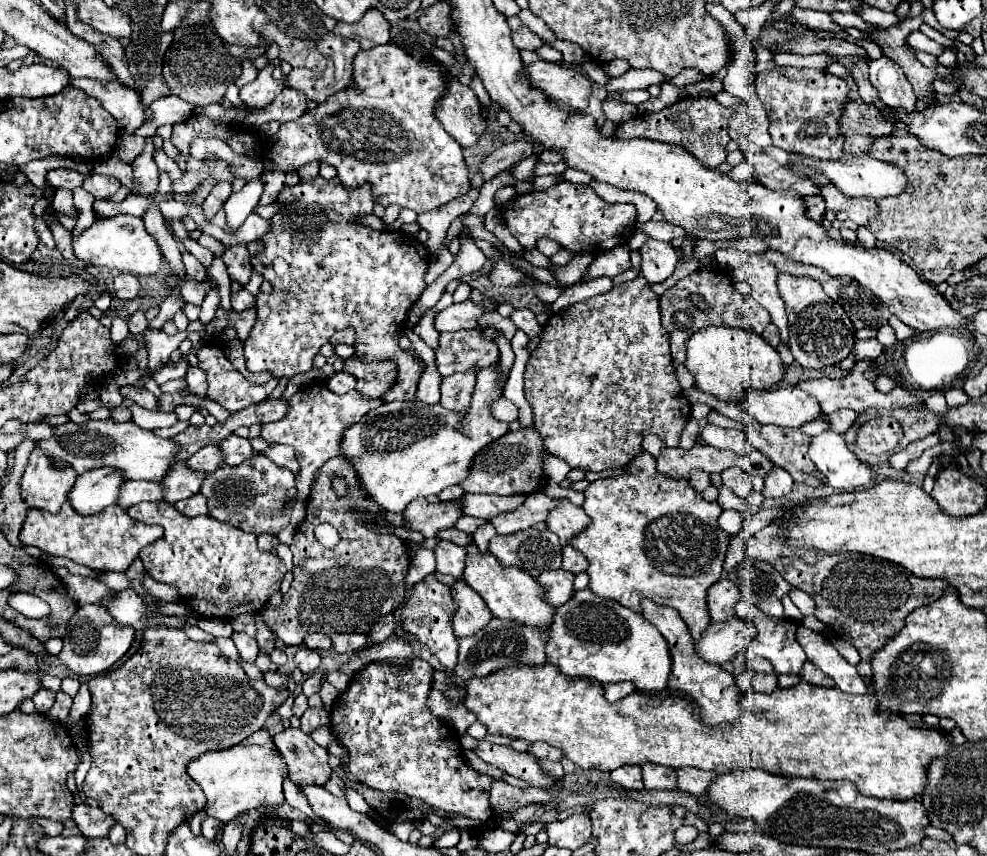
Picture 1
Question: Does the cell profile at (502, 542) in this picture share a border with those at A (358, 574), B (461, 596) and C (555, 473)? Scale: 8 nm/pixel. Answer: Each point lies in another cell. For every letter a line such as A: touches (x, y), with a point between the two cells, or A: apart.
A: apart
B: apart
C: apart

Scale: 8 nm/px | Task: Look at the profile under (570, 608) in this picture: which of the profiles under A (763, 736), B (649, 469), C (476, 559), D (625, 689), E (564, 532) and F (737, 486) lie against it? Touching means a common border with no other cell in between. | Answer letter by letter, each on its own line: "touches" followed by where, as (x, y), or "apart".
A: touches (574, 676)
B: touches (616, 601)
C: touches (551, 623)
D: touches (622, 681)
E: apart
F: apart

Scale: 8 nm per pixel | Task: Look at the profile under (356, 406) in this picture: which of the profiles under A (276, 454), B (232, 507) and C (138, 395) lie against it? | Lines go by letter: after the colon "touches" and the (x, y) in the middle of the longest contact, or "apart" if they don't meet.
A: touches (294, 453)
B: touches (295, 487)
C: apart

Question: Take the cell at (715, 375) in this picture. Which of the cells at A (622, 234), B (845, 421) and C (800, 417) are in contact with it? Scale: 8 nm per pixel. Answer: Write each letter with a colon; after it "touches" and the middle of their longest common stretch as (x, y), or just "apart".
A: apart
B: apart
C: touches (756, 389)

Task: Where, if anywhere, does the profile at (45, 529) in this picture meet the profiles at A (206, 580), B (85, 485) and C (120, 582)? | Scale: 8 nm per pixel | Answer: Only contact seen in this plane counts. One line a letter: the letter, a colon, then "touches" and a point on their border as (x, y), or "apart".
A: touches (146, 523)
B: touches (88, 514)
C: touches (115, 571)

